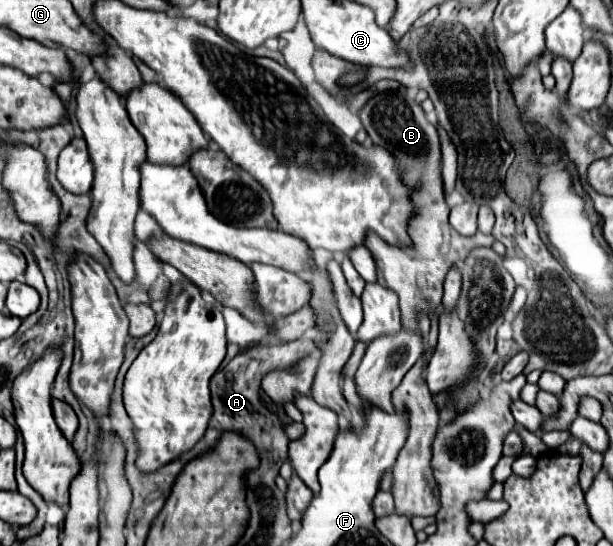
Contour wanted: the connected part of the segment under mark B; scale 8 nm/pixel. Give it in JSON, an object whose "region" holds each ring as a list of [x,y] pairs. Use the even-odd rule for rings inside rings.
{"region":[[[389,89],[383,93],[375,93],[359,113],[363,129],[367,131],[373,145],[385,147],[395,157],[397,171],[401,181],[409,187],[409,199],[413,203],[413,215],[407,223],[407,233],[411,237],[411,245],[387,245],[387,241],[379,239],[377,233],[367,233],[363,245],[373,253],[377,265],[377,281],[395,291],[399,297],[401,321],[405,329],[417,329],[415,313],[437,309],[441,305],[443,295],[443,279],[453,263],[461,261],[477,247],[489,247],[493,237],[477,233],[475,237],[461,237],[451,229],[447,217],[449,207],[445,203],[443,179],[441,179],[441,147],[435,125],[431,125],[425,117],[421,105],[407,93],[407,89]]]}

